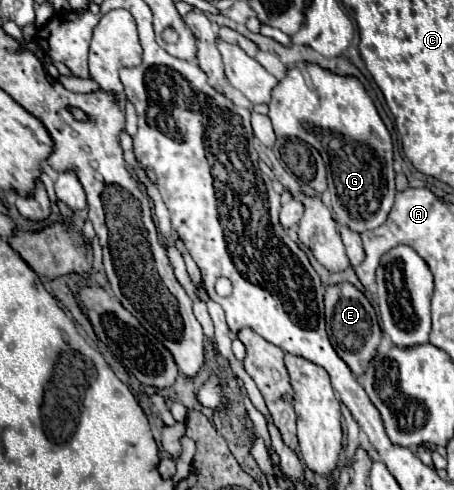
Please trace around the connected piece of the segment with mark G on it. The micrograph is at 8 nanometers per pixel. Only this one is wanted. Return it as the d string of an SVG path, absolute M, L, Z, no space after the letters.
M317 63L303 69L287 67L285 77L273 87L269 119L275 135L299 137L321 153L327 167L329 205L341 223L357 233L385 223L397 193L393 143L375 103L357 77L333 73Z

